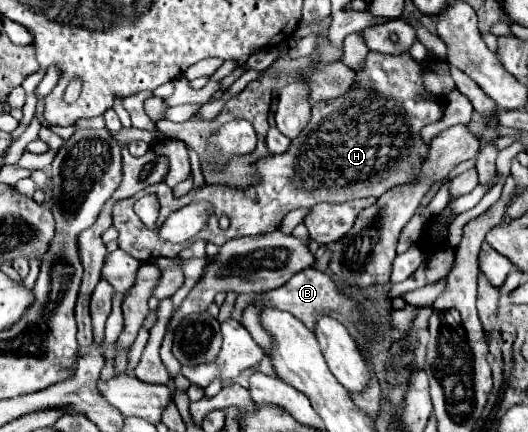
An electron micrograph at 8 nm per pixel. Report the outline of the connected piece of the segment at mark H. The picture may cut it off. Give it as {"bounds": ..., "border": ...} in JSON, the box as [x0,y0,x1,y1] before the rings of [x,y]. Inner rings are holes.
{"bounds":[113,52,443,262],"border":[[[369,52],[367,62],[365,62],[365,70],[357,72],[355,78],[355,86],[351,88],[351,92],[347,92],[345,96],[333,98],[333,100],[323,100],[319,104],[313,106],[311,110],[311,120],[307,122],[305,130],[301,130],[301,134],[297,138],[291,140],[291,146],[287,152],[283,154],[269,154],[267,158],[261,158],[261,162],[257,162],[257,184],[247,186],[247,188],[235,188],[235,186],[225,186],[225,184],[203,184],[195,190],[191,190],[187,196],[183,196],[181,200],[173,198],[173,190],[169,186],[165,186],[165,182],[149,186],[147,190],[135,194],[133,198],[125,198],[121,202],[117,202],[117,206],[113,208],[113,226],[119,230],[119,248],[125,250],[129,256],[133,256],[135,260],[147,262],[147,260],[155,260],[161,256],[169,256],[175,258],[179,254],[179,250],[183,250],[185,246],[179,244],[169,244],[169,242],[161,242],[155,230],[149,230],[133,212],[133,204],[135,200],[139,200],[141,196],[155,192],[159,196],[161,202],[161,212],[159,212],[159,220],[157,224],[163,224],[165,218],[183,208],[185,204],[191,204],[195,200],[209,200],[213,202],[215,214],[209,220],[209,224],[195,236],[201,240],[211,240],[217,246],[223,246],[227,240],[231,238],[239,238],[239,236],[253,236],[253,234],[269,234],[273,230],[279,228],[283,216],[295,208],[311,208],[317,202],[345,202],[345,200],[355,200],[355,198],[367,198],[367,196],[381,196],[385,190],[389,190],[391,186],[397,184],[405,184],[411,182],[417,176],[417,170],[423,162],[423,158],[427,156],[429,146],[421,140],[421,128],[437,122],[443,116],[443,102],[433,98],[431,94],[427,94],[427,90],[423,88],[423,80],[421,80],[421,66],[419,62],[415,62],[409,54],[401,54],[401,56],[385,56],[385,54],[377,54],[377,52]],[[227,216],[231,220],[231,226],[227,230],[219,228],[219,218]]]}

